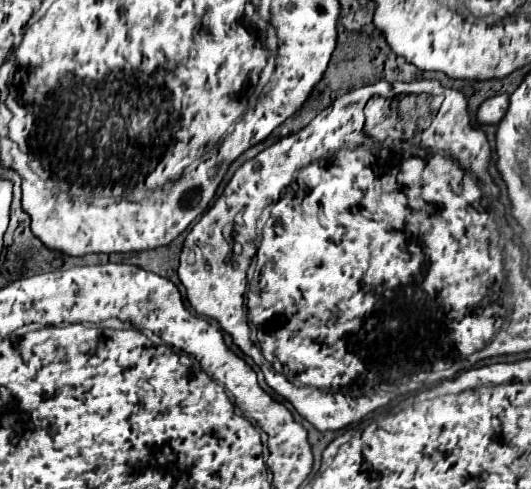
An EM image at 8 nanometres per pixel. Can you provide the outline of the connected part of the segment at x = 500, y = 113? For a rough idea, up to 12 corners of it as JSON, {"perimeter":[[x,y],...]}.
{"perimeter":[[509,94],[481,104],[477,120],[497,124],[509,108]]}

